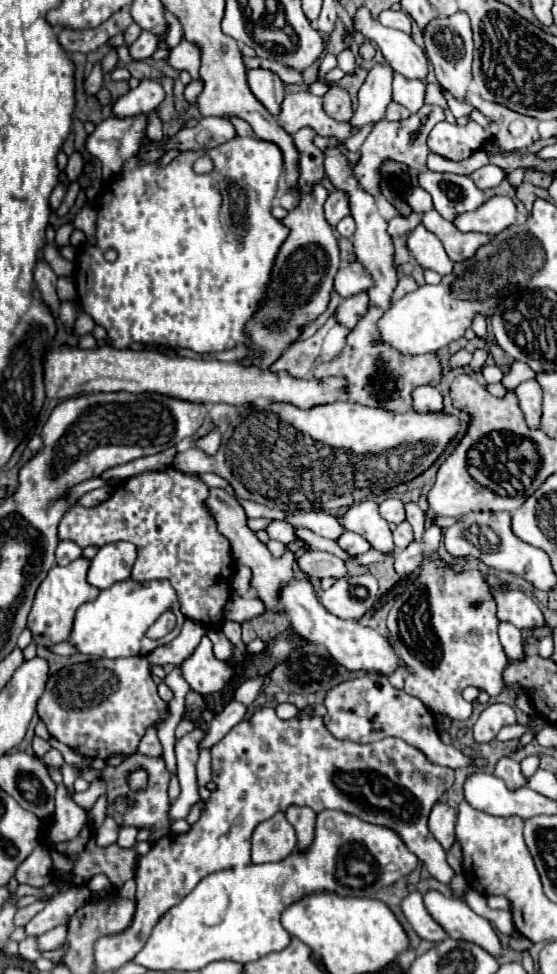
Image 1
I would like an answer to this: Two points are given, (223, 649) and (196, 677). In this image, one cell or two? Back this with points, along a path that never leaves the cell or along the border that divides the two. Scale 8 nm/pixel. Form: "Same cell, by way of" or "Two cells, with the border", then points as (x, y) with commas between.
Two cells, with the border (207, 635), (209, 637), (209, 640), (211, 640), (212, 642), (215, 658), (217, 658), (217, 660), (228, 662)

